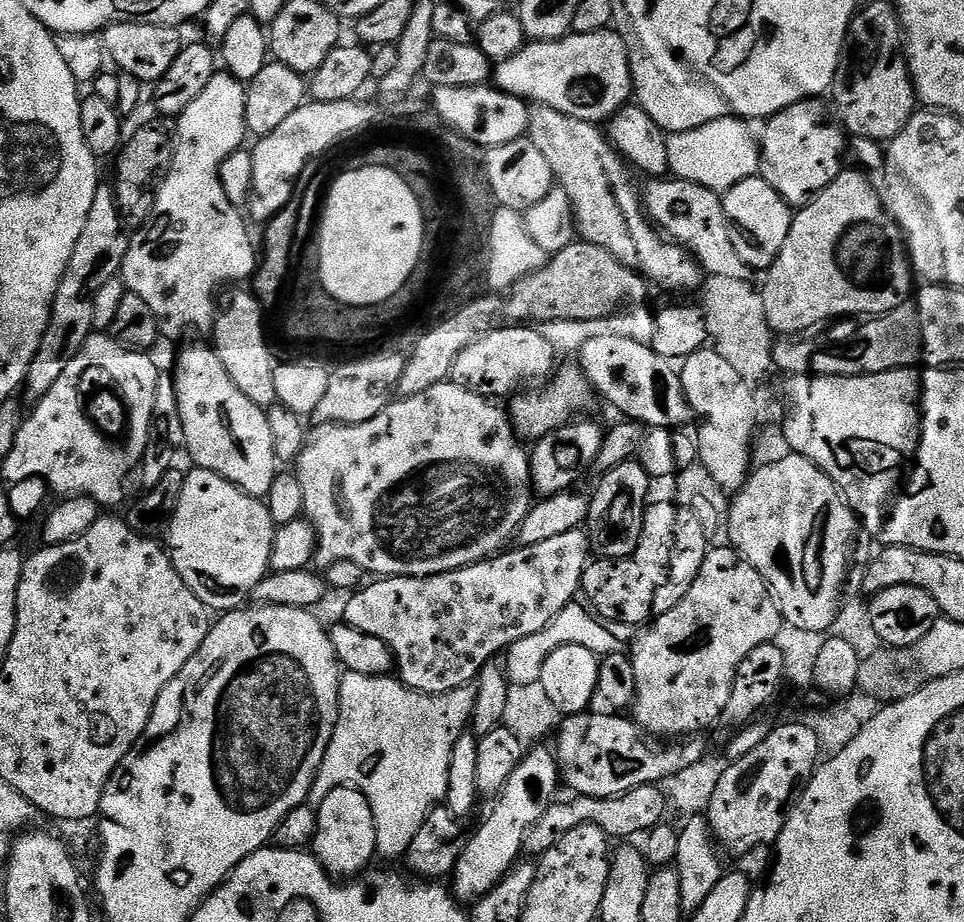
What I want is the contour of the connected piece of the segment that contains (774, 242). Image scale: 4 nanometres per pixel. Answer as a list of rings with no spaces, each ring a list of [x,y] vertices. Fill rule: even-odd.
[[[751,176],[738,186],[734,186],[729,192],[723,193],[724,213],[730,230],[730,242],[734,250],[738,250],[738,258],[746,262],[749,269],[767,270],[778,258],[782,246],[786,246],[786,234],[790,234],[793,209],[759,176]]]

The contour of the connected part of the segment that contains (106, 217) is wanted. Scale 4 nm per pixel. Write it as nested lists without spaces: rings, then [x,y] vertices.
[[[107,186],[97,188],[90,214],[86,214],[86,226],[82,226],[74,254],[70,254],[70,266],[66,266],[66,274],[62,274],[62,282],[56,291],[50,322],[22,385],[23,391],[28,391],[29,401],[40,400],[48,393],[50,386],[62,378],[62,370],[66,370],[68,363],[76,357],[78,349],[93,335],[92,300],[102,285],[119,277],[129,239],[126,225],[120,218],[120,208],[116,205],[115,191]]]

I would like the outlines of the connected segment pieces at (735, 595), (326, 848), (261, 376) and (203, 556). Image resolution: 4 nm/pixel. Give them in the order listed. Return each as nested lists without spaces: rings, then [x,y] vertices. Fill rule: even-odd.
[[[725,546],[725,548],[713,547],[706,554],[706,558],[702,562],[702,570],[698,574],[698,578],[694,578],[694,586],[690,586],[686,598],[682,598],[682,602],[678,602],[678,606],[674,606],[666,614],[657,616],[655,620],[651,621],[641,631],[645,632],[632,644],[630,655],[634,666],[634,678],[636,679],[636,701],[632,704],[630,716],[636,727],[640,729],[641,733],[647,734],[649,737],[692,738],[700,734],[703,728],[710,727],[715,720],[719,721],[726,710],[726,702],[730,702],[730,690],[734,686],[738,666],[742,666],[742,658],[746,658],[746,654],[750,654],[750,650],[754,650],[754,646],[773,643],[784,624],[784,618],[780,615],[780,607],[776,605],[772,591],[768,589],[768,584],[762,578],[762,574],[758,574],[758,570],[754,570],[754,566],[750,566],[750,562],[742,559],[735,548],[731,546]]]
[[[335,788],[326,794],[322,806],[316,809],[316,817],[318,830],[310,848],[320,865],[333,878],[359,877],[369,867],[367,864],[371,862],[372,856],[377,855],[370,802],[366,802],[357,788]]]
[[[233,287],[233,292],[221,304],[219,301],[210,336],[216,339],[214,350],[222,366],[226,366],[226,374],[230,374],[234,386],[238,386],[238,390],[242,390],[250,402],[267,410],[276,403],[272,373],[274,359],[272,360],[272,352],[268,349],[268,340],[264,337],[264,316],[260,313],[262,305],[251,291],[243,292],[240,288],[243,287]]]
[[[193,467],[191,471],[184,477],[182,494],[178,494],[176,509],[166,524],[166,551],[182,582],[209,610],[223,614],[241,607],[254,586],[268,575],[276,528],[263,499],[247,496],[241,488],[205,468]]]

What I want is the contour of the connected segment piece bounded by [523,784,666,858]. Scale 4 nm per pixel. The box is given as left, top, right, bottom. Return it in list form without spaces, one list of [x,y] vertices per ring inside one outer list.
[[[647,784],[638,786],[621,796],[611,796],[610,798],[590,798],[589,796],[573,795],[572,800],[557,799],[534,822],[534,826],[526,834],[523,855],[528,858],[539,858],[543,856],[550,846],[554,846],[560,837],[570,834],[574,826],[583,824],[593,824],[598,826],[610,838],[616,836],[636,836],[646,834],[654,825],[661,823],[666,815],[666,799],[660,786]]]

